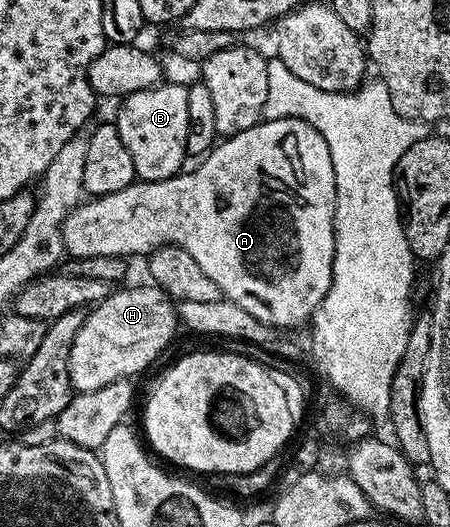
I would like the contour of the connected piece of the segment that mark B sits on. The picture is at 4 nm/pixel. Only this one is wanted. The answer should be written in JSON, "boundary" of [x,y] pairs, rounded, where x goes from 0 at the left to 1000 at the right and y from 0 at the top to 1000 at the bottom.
{"boundary":[[[358,157],[284,178],[264,194],[267,209],[258,214],[253,235],[262,256],[271,256],[271,271],[280,271],[280,287],[289,287],[289,302],[298,309],[298,324],[313,343],[358,343],[389,336],[411,319],[409,306],[418,298],[413,287],[413,188],[418,161],[371,161]]]}

